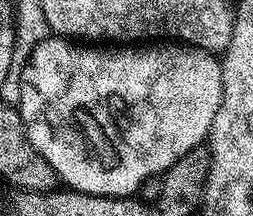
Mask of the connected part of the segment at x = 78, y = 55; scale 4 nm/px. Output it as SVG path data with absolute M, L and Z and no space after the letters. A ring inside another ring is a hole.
M49 37L42 40L28 54L27 63L19 68L18 78L20 81L18 110L34 149L38 149L38 153L42 153L46 161L50 161L50 165L56 170L57 180L65 188L81 191L87 195L135 196L140 186L150 176L163 176L164 172L170 169L170 165L178 161L178 157L186 157L190 149L201 146L207 140L208 130L214 121L214 113L218 113L218 105L222 105L220 59L200 47L190 47L179 41L152 41L147 45L85 45L83 42L69 41L64 37Z

